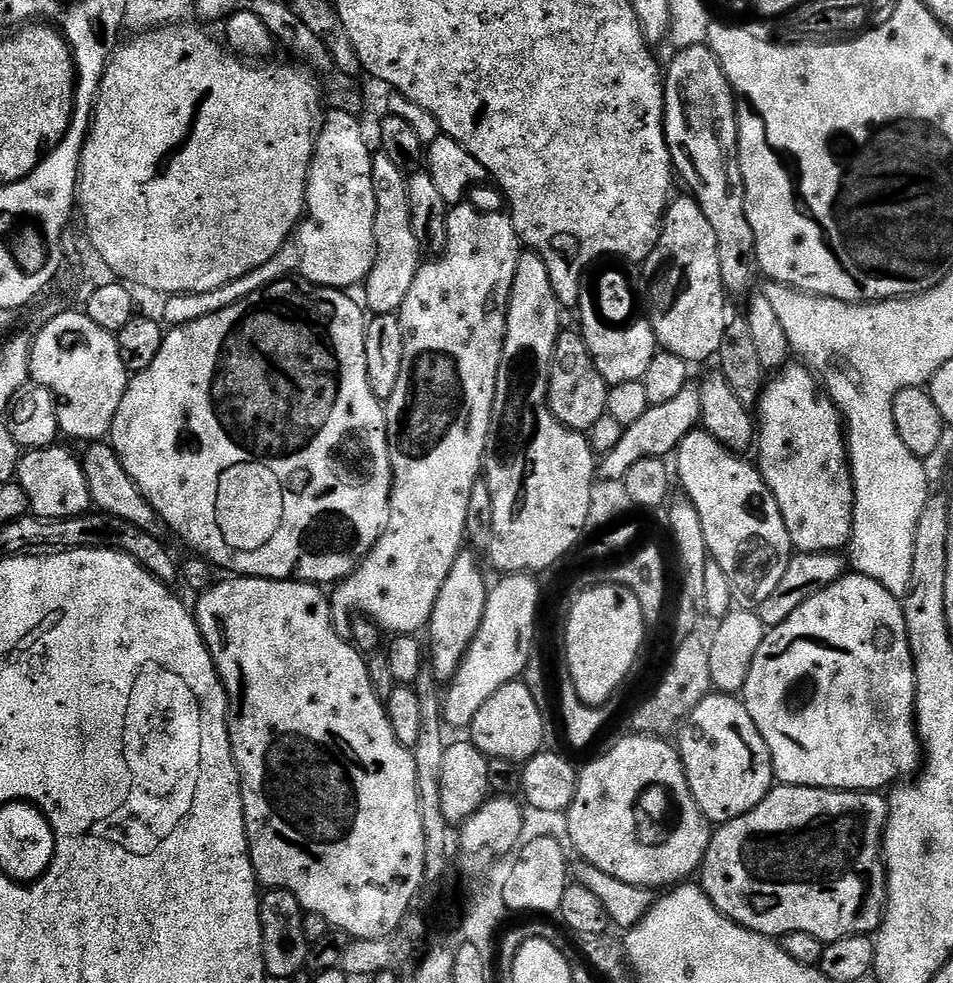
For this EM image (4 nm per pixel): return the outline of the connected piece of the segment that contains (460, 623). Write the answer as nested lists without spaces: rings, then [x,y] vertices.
[[[468,550],[461,551],[454,562],[442,590],[436,596],[432,617],[428,620],[426,637],[432,643],[432,668],[443,682],[451,681],[464,660],[464,651],[478,634],[478,626],[484,617],[484,607],[488,601],[489,585],[484,584],[484,576]]]

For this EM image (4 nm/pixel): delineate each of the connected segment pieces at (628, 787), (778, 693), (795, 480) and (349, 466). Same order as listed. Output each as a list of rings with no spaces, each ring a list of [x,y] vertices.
[[[631,735],[622,737],[609,752],[579,769],[576,794],[566,809],[568,836],[583,863],[593,864],[627,884],[662,890],[687,881],[691,877],[688,875],[703,865],[708,852],[710,824],[690,794],[679,751],[659,735]]]
[[[845,574],[838,582],[834,582],[830,587],[814,594],[802,606],[798,606],[798,610],[794,610],[794,614],[790,614],[786,622],[782,622],[765,635],[764,641],[758,646],[752,659],[752,665],[744,683],[742,703],[750,714],[758,734],[764,739],[768,759],[772,762],[773,777],[781,785],[876,794],[881,791],[879,788],[887,789],[911,777],[918,768],[918,763],[916,764],[918,744],[914,739],[914,665],[908,651],[908,635],[904,633],[904,609],[901,601],[891,596],[882,585],[870,578],[859,574]]]
[[[789,362],[773,376],[776,377],[772,381],[769,379],[763,385],[758,403],[759,471],[762,473],[764,483],[778,502],[786,530],[792,539],[793,549],[797,553],[839,553],[849,547],[852,539],[852,473],[846,463],[842,417],[836,411],[835,404],[822,391],[817,377],[803,363]]]
[[[287,278],[274,280],[245,300],[226,306],[226,310],[218,314],[173,327],[164,337],[158,358],[154,358],[146,370],[135,373],[129,379],[118,414],[114,414],[110,448],[146,502],[156,511],[163,527],[169,528],[209,565],[216,567],[217,564],[228,571],[225,573],[240,578],[256,576],[260,580],[303,580],[305,584],[332,586],[355,570],[365,554],[376,545],[381,533],[378,524],[376,528],[376,507],[379,504],[381,507],[382,496],[372,485],[372,475],[376,472],[372,431],[376,428],[381,401],[372,391],[372,381],[368,379],[370,365],[364,353],[365,309],[359,303],[356,305],[347,291],[300,284]]]

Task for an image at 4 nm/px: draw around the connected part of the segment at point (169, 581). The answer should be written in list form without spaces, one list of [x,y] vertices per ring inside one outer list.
[[[101,512],[94,514],[79,514],[74,518],[59,521],[58,545],[61,549],[71,550],[73,548],[115,548],[117,551],[124,551],[147,570],[156,580],[168,587],[175,587],[180,580],[180,570],[178,564],[172,560],[169,552],[156,540],[153,533],[143,532],[125,520],[106,515]]]

